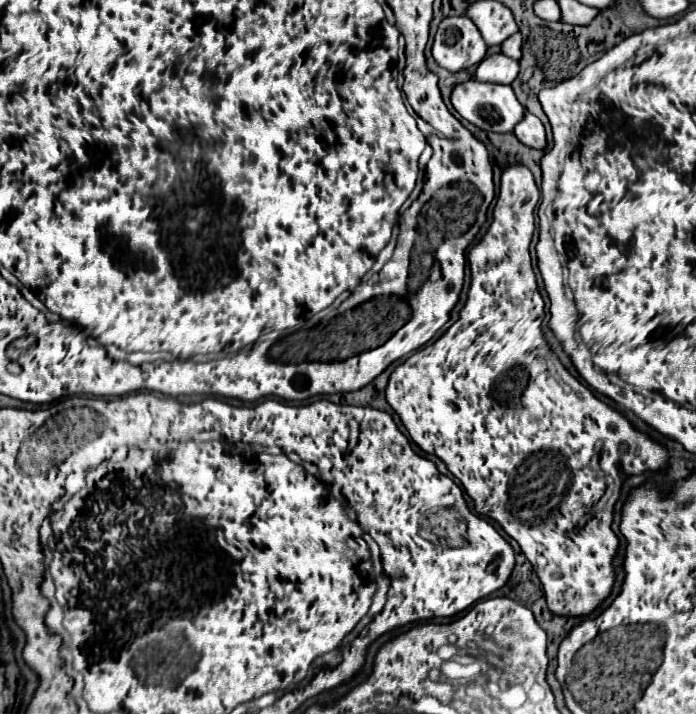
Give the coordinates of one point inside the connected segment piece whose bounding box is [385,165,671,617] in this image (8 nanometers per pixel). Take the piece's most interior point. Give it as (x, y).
(489, 398)

